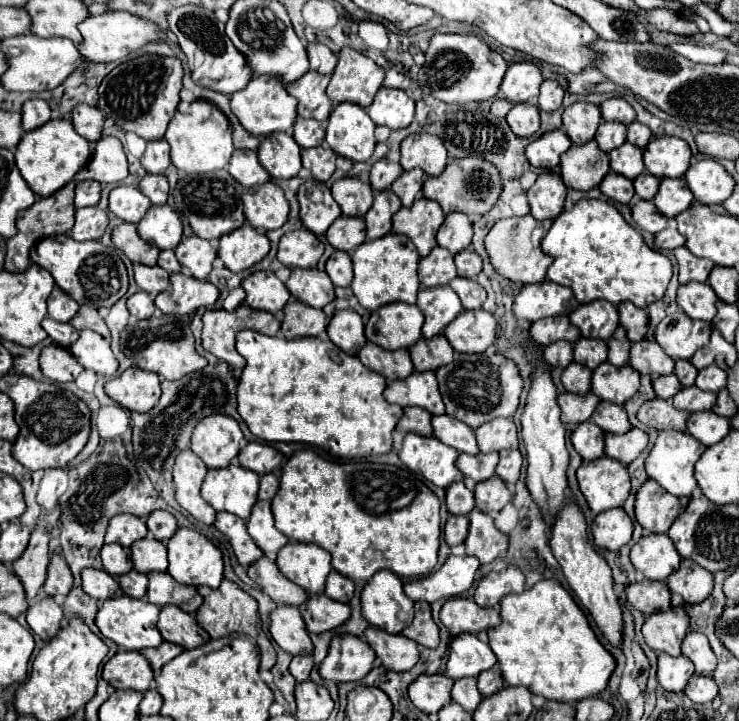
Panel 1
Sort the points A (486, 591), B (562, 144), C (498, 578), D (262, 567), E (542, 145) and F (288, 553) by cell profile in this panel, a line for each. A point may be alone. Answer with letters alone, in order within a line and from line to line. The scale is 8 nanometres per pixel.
A C
B E
D
F

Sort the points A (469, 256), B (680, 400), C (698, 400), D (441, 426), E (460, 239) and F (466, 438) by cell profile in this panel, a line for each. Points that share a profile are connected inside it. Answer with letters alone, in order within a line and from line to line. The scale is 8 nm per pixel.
A
B C
D F
E

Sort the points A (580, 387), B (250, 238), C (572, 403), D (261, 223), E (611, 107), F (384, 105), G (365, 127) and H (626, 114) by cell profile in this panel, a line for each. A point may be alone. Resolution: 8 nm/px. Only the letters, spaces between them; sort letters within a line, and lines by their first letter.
A
B
C
D
E H
F
G

